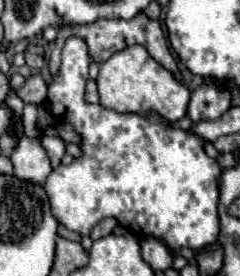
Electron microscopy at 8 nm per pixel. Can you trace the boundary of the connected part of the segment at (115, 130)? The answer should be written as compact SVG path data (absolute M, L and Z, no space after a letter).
M68 38L62 48L62 64L58 74L48 84L48 110L62 122L68 122L80 136L80 158L74 158L68 166L58 166L48 176L44 190L50 198L52 214L68 230L88 236L90 230L104 218L116 218L124 228L128 226L138 236L154 236L164 242L164 246L176 254L180 248L200 250L206 244L218 240L220 220L218 220L218 198L220 198L220 174L222 168L214 158L204 152L206 140L170 126L160 114L132 114L116 112L104 108L102 104L88 104L84 100L84 86L88 80L90 66L88 46L80 38Z

